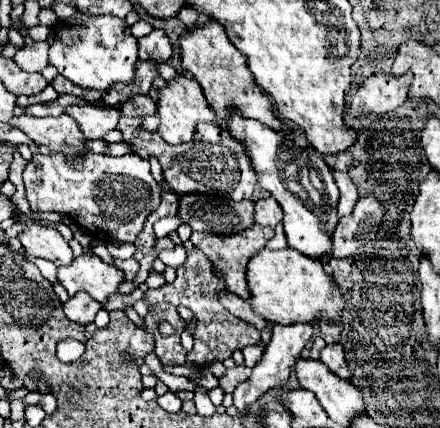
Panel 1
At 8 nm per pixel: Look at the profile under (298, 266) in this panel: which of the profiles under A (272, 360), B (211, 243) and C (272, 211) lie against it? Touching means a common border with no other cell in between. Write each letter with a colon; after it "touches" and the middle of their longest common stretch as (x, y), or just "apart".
A: touches (292, 323)
B: touches (246, 271)
C: apart

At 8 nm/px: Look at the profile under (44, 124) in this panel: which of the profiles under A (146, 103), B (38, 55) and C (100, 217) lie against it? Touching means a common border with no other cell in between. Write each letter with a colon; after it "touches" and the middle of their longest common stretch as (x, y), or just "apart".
A: apart
B: apart
C: touches (65, 155)

